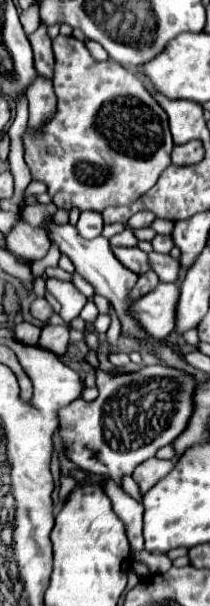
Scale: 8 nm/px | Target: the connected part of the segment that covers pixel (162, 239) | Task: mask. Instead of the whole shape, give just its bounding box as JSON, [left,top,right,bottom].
[151,235,173,253]

